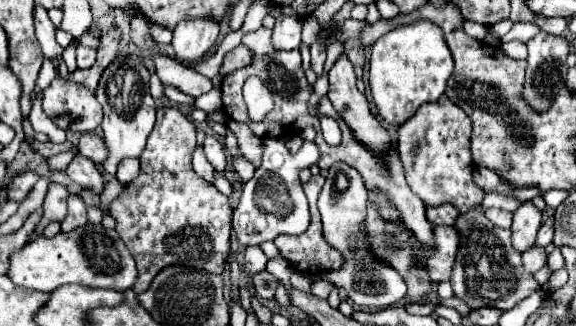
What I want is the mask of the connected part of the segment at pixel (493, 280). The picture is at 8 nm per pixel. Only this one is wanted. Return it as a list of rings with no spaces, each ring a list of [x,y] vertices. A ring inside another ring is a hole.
[[[480,208],[462,214],[454,226],[460,230],[460,250],[450,280],[456,298],[464,300],[470,308],[494,306],[508,310],[534,292],[538,282],[532,274],[526,274],[520,260],[522,254],[510,244],[510,230],[494,226]]]

